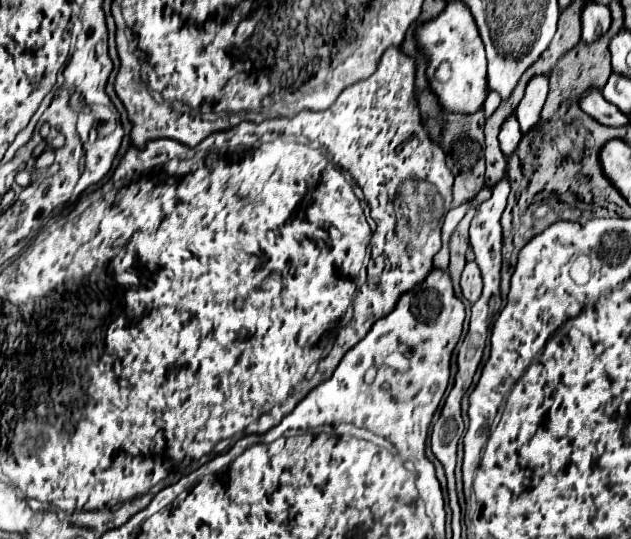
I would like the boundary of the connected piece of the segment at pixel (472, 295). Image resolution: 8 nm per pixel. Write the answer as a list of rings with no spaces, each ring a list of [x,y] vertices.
[[[467,261],[465,269],[463,269],[463,275],[461,275],[461,289],[463,289],[463,297],[469,301],[469,303],[475,303],[481,295],[481,287],[483,287],[483,281],[481,281],[481,273],[479,273],[479,267],[473,263],[473,261]]]

